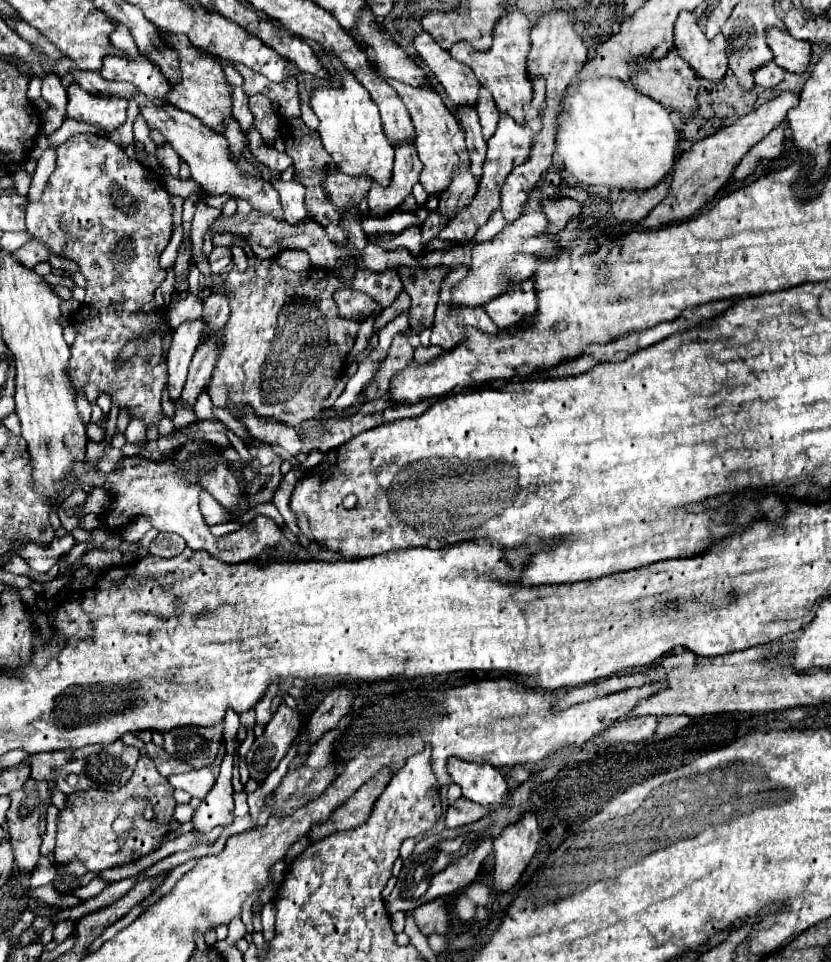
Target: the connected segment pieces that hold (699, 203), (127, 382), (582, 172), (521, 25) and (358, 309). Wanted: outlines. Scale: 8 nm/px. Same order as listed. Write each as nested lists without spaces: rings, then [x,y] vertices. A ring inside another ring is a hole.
[[[781,92],[777,98],[761,104],[757,110],[753,110],[751,114],[745,114],[741,118],[737,118],[731,126],[725,126],[721,130],[717,130],[715,134],[707,136],[701,142],[695,142],[689,150],[685,150],[679,158],[679,162],[675,164],[673,170],[673,182],[669,188],[669,194],[665,200],[661,200],[651,212],[649,216],[641,222],[643,228],[659,228],[663,224],[669,222],[679,222],[679,220],[687,220],[689,216],[693,216],[697,210],[701,210],[705,206],[705,202],[709,202],[723,186],[727,186],[733,180],[733,172],[737,168],[737,164],[743,160],[743,156],[759,142],[763,140],[777,124],[781,124],[787,116],[787,110],[797,106],[799,94],[793,92]]]
[[[91,133],[72,136],[57,148],[57,166],[49,176],[43,198],[35,204],[31,202],[25,212],[29,232],[39,242],[47,244],[55,254],[75,260],[81,268],[81,274],[89,280],[87,284],[89,294],[79,314],[73,316],[77,338],[75,344],[71,346],[71,360],[67,364],[67,372],[73,386],[81,388],[87,394],[89,402],[93,402],[101,392],[111,394],[113,402],[119,408],[127,408],[133,418],[141,418],[145,424],[157,424],[161,420],[161,392],[167,374],[167,366],[163,366],[161,338],[163,330],[169,330],[169,324],[165,316],[155,310],[153,292],[165,280],[165,270],[159,268],[159,256],[169,244],[171,220],[173,220],[171,196],[159,184],[159,180],[151,182],[149,170],[141,166],[137,160],[131,160],[121,146]],[[105,274],[109,274],[109,282],[99,282],[103,280]],[[157,326],[161,328],[161,334],[141,342],[139,352],[121,366],[117,366],[117,354],[121,352],[121,348],[129,340],[147,334]]]
[[[613,78],[583,80],[563,98],[557,126],[555,160],[583,184],[647,190],[673,168],[679,122],[653,98],[637,92],[633,84]]]
[[[505,6],[505,12],[501,14],[501,18],[495,24],[493,44],[491,44],[489,50],[477,52],[477,50],[469,48],[469,44],[465,44],[465,40],[459,40],[457,44],[453,44],[453,48],[449,48],[449,54],[453,58],[461,60],[463,64],[467,64],[475,72],[477,80],[485,88],[489,88],[489,92],[491,92],[497,108],[501,112],[507,112],[519,124],[523,122],[523,106],[533,96],[531,80],[527,76],[527,64],[525,64],[527,62],[527,52],[531,48],[529,28],[531,28],[531,22],[529,22],[529,18],[519,8]]]
[[[347,288],[337,292],[335,300],[337,300],[337,306],[339,306],[339,314],[345,316],[345,308],[349,308],[347,316],[353,318],[353,320],[365,320],[367,316],[371,316],[373,312],[379,310],[379,304],[375,300],[371,300],[367,294],[349,292]]]

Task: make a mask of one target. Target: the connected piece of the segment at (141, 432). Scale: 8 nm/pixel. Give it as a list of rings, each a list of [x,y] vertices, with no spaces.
[[[129,420],[129,426],[125,430],[125,438],[127,442],[145,442],[145,426],[141,424],[141,420]]]

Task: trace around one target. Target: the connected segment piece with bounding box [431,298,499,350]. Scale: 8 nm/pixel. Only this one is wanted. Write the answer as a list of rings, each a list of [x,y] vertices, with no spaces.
[[[443,298],[435,310],[435,322],[431,328],[431,344],[441,346],[443,350],[451,350],[465,338],[467,326],[475,326],[481,332],[497,334],[499,328],[493,320],[483,312],[481,306],[455,306],[451,300]]]

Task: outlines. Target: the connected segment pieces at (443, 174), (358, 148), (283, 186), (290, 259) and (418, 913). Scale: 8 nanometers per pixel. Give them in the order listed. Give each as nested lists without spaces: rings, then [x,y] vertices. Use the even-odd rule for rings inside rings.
[[[385,78],[385,80],[403,98],[403,102],[411,114],[413,128],[417,132],[415,146],[417,146],[419,160],[423,162],[419,184],[427,190],[427,194],[439,194],[451,182],[453,170],[461,170],[461,168],[469,166],[469,154],[465,148],[465,134],[463,134],[457,118],[449,112],[449,108],[443,104],[441,96],[431,86],[407,86],[399,80],[391,80],[391,78]]]
[[[327,52],[327,56],[331,60],[331,66],[339,74],[339,86],[315,88],[309,100],[313,112],[319,118],[317,132],[321,136],[321,142],[343,174],[367,174],[369,178],[375,178],[381,186],[387,186],[393,170],[393,146],[389,144],[389,138],[381,128],[377,104],[371,100],[369,92],[357,82],[357,78],[349,76],[337,56],[333,56],[331,52]]]
[[[271,178],[269,180],[273,184],[273,188],[277,188],[279,196],[281,196],[281,208],[285,214],[285,220],[289,224],[299,224],[305,222],[309,216],[303,198],[305,198],[305,188],[301,188],[301,184],[297,184],[297,180],[281,180],[281,178]]]
[[[285,250],[277,256],[277,262],[291,272],[303,272],[303,270],[311,268],[309,254],[305,250]]]
[[[443,900],[423,904],[413,912],[413,920],[423,934],[445,934],[447,932],[447,910]]]

